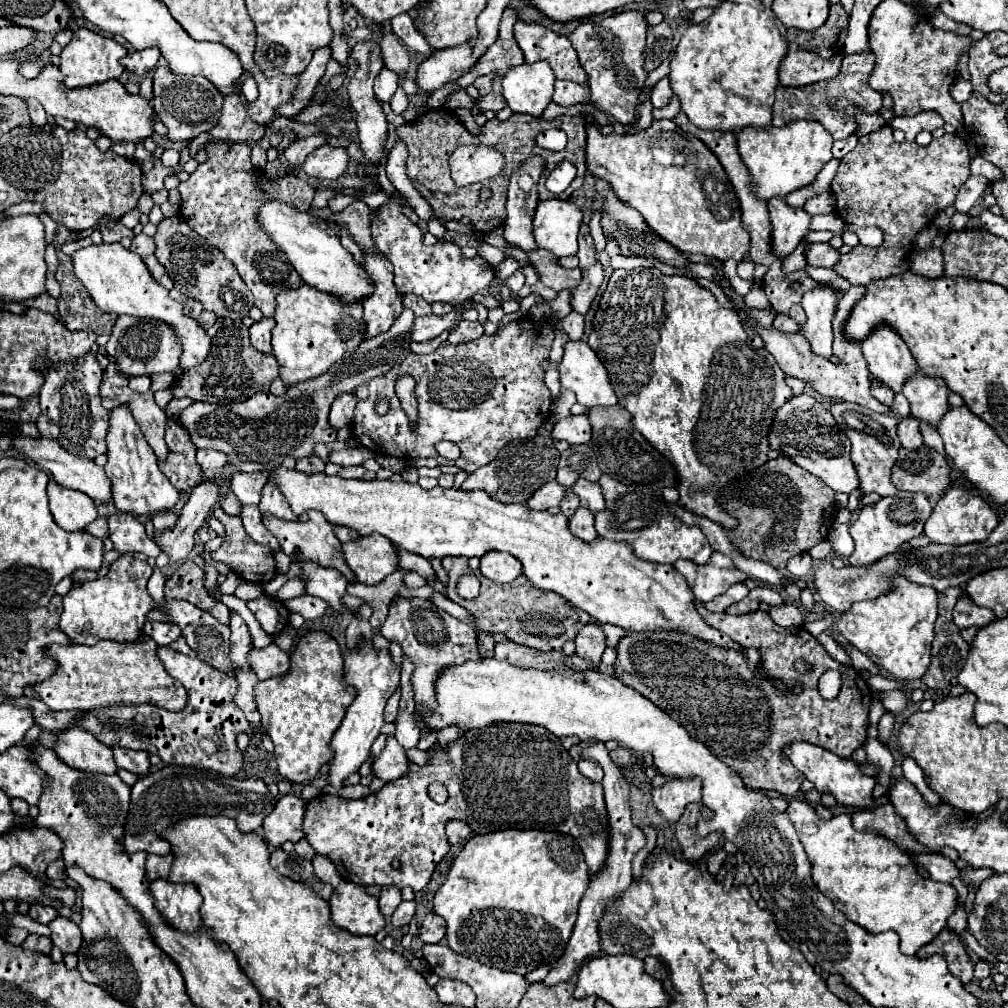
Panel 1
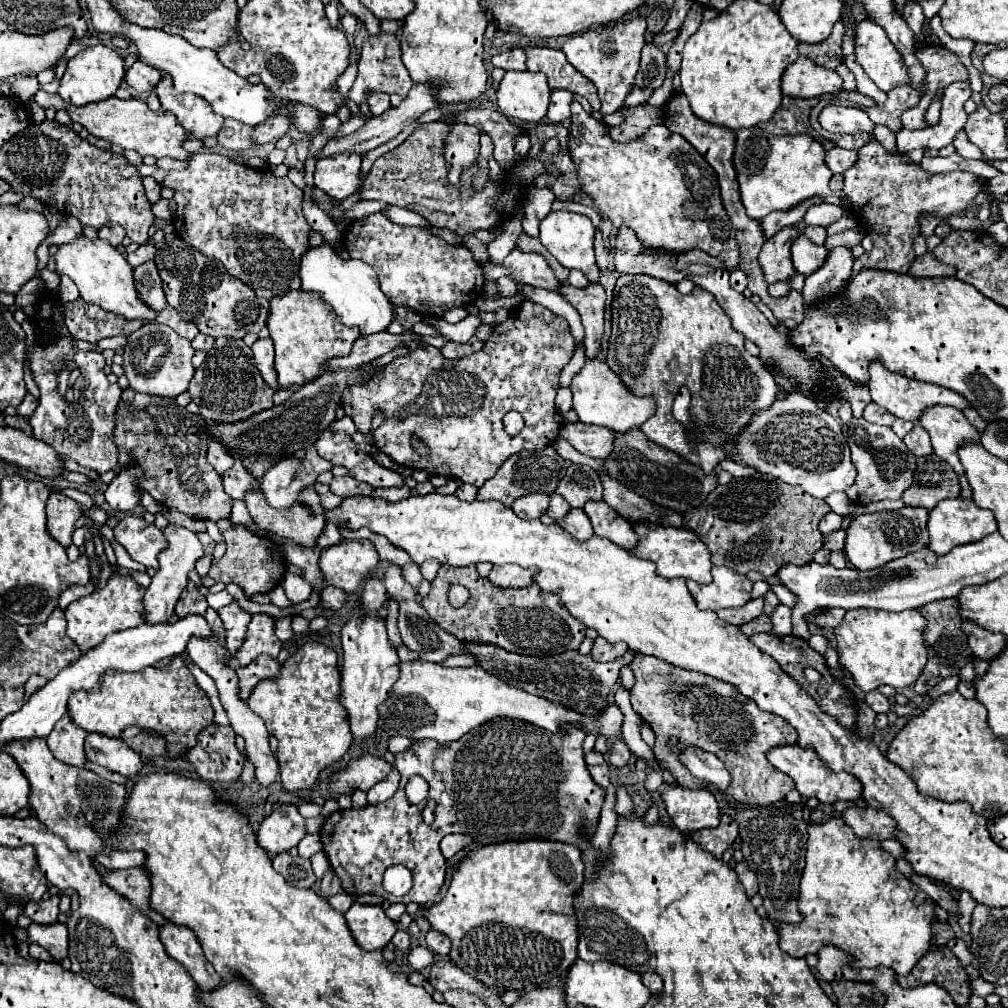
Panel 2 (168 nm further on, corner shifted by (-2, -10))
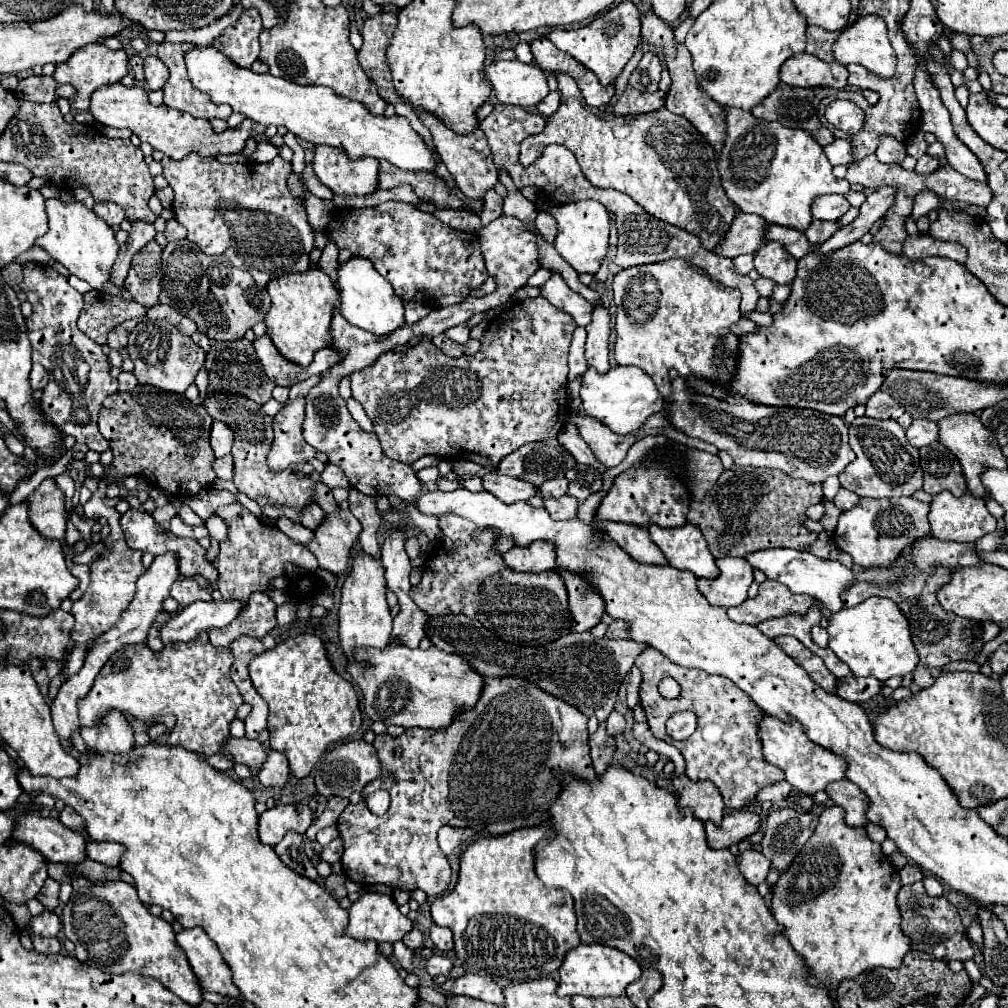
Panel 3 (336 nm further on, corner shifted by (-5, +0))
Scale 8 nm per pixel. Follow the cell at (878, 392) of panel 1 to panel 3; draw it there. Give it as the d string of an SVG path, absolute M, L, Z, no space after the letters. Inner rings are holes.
M879 390L877 394L873 394L873 398L867 402L867 410L865 416L869 418L877 418L877 420L897 420L905 410L901 410L901 404L889 396L887 392Z

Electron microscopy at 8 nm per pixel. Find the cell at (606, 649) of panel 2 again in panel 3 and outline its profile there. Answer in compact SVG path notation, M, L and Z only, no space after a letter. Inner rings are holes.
M613 620L613 624L607 630L609 638L629 638L629 630L627 630L627 622L625 620Z

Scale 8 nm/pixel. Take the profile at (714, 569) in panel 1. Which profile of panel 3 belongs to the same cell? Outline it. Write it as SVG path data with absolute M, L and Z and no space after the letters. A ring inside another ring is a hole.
M723 558L717 560L721 570L715 580L697 580L701 594L709 600L711 606L731 608L747 600L747 588L753 582L753 568L743 558Z

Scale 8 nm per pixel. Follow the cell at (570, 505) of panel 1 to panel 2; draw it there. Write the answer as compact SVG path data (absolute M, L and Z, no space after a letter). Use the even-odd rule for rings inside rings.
M552 494L552 500L550 500L550 508L548 508L548 516L552 518L552 520L562 520L566 514L570 512L570 504L562 498L562 496L558 496L558 494Z

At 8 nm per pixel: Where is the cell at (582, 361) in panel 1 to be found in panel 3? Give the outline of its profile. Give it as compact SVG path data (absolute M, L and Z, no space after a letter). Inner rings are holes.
M615 366L607 374L597 374L597 370L587 370L581 386L581 402L587 416L601 420L615 434L631 434L655 412L661 412L661 392L655 388L653 380L635 366Z

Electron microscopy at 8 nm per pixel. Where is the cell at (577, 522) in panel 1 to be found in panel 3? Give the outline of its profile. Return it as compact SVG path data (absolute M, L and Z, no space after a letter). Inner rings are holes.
M561 496L561 498L545 498L543 506L549 512L553 520L569 520L577 518L577 500L573 496Z

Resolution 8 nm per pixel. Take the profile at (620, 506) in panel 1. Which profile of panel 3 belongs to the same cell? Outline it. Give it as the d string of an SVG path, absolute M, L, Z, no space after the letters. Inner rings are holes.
M685 524L681 528L661 528L649 526L651 540L663 550L669 558L669 566L677 570L689 570L697 578L713 580L719 576L719 568L715 566L715 558L709 552L709 546L693 524Z

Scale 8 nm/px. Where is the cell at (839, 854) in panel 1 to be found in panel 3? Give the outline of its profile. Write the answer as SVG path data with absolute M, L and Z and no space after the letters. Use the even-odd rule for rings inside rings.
M831 806L831 808L823 810L823 814L819 816L819 824L817 824L815 832L811 834L811 838L805 842L805 846L801 846L801 850L799 850L799 854L793 858L791 866L789 866L789 868L779 876L779 880L773 884L773 888L771 888L773 898L771 898L771 908L769 908L769 910L771 910L773 918L775 918L781 926L785 926L785 936L789 938L793 950L803 958L805 968L807 968L807 972L809 972L809 984L831 990L831 988L837 988L839 982L843 982L843 980L847 980L847 978L853 978L853 976L861 974L861 972L867 970L867 968L875 968L875 966L883 966L883 968L901 966L903 956L909 952L909 940L901 934L901 914L897 914L897 902L895 902L895 898L897 898L897 890L899 890L899 888L901 888L899 874L897 874L897 870L891 866L889 858L881 852L881 846L879 846L877 842L873 842L873 840L867 838L867 832L865 832L863 826L859 826L859 828L847 826L845 820L843 820L843 810L841 810L839 806Z

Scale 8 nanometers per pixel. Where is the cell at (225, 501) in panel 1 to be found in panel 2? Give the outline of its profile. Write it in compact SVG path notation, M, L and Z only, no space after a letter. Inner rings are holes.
M124 390L122 400L118 404L116 412L116 428L114 428L114 442L120 448L120 464L118 466L130 466L140 464L146 472L146 478L140 482L140 486L150 492L150 496L168 506L174 508L190 518L198 520L220 520L230 518L234 500L224 492L222 478L210 468L206 460L208 450L208 424L202 420L200 414L190 414L186 408L180 408L174 398L164 396L150 396L150 394L138 394L134 390Z

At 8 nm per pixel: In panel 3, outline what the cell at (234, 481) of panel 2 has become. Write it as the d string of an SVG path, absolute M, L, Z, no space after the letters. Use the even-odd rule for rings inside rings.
M227 454L227 456L215 458L213 464L211 464L211 468L213 468L213 472L217 474L217 478L231 480L231 478L233 478L233 456Z

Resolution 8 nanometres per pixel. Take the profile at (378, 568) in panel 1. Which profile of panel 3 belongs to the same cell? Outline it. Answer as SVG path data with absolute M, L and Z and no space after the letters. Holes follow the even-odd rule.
M337 488L331 492L339 510L325 514L321 524L313 530L313 540L309 540L305 548L315 554L323 570L331 574L343 574L351 558L351 548L361 532L361 524L349 510L347 490Z

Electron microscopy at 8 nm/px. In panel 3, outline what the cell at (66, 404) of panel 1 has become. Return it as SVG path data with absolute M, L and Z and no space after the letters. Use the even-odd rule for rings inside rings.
M39 262L23 264L23 280L19 288L27 294L33 306L31 318L27 318L27 336L33 346L33 362L45 366L49 384L43 390L41 408L53 420L53 424L67 436L75 436L77 442L87 444L95 452L109 448L109 442L97 428L97 414L105 396L117 392L117 380L109 374L109 362L101 346L89 340L79 328L77 318L83 310L83 296L69 286L67 278L55 268Z

